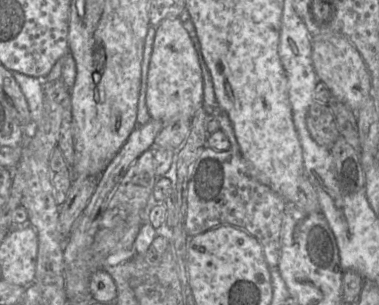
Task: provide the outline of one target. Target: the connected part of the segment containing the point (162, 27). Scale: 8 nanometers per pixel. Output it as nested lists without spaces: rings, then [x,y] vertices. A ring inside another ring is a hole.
[[[179,18],[167,19],[156,27],[146,90],[146,105],[151,119],[167,123],[173,119],[193,118],[203,108],[203,77],[198,53]]]

